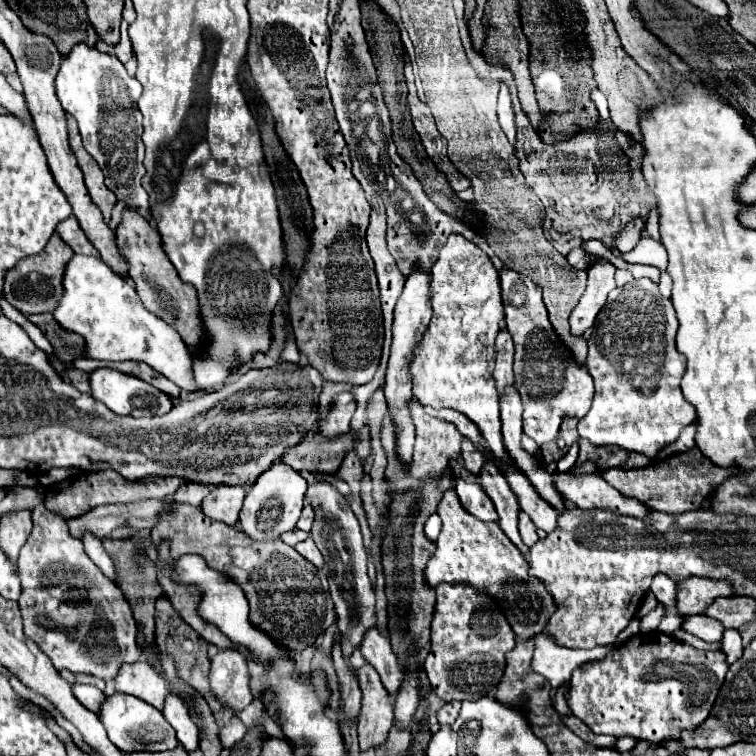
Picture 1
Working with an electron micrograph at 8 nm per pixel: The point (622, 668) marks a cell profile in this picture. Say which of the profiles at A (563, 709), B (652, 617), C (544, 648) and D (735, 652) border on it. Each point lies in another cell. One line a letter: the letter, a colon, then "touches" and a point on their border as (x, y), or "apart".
A: touches (569, 704)
B: touches (648, 631)
C: touches (593, 661)
D: touches (725, 656)

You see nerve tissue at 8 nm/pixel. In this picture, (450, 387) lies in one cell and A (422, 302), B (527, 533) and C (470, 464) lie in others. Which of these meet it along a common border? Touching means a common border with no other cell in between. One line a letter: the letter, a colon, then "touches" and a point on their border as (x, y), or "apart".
A: touches (423, 334)
B: touches (529, 517)
C: touches (490, 452)

